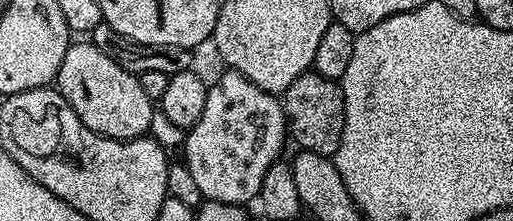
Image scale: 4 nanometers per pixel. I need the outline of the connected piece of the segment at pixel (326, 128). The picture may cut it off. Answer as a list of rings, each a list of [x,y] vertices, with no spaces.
[[[313,72],[301,74],[292,80],[292,84],[288,84],[280,101],[286,114],[288,134],[295,147],[327,156],[337,152],[340,136],[344,132],[344,92],[335,79]]]

